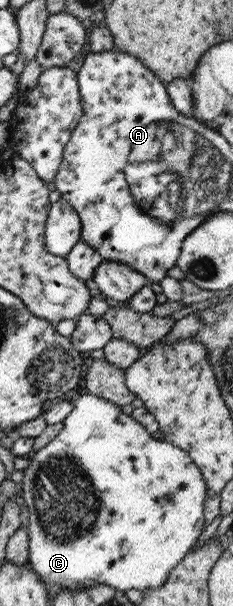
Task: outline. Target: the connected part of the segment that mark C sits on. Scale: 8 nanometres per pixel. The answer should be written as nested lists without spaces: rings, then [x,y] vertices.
[[[89,393],[79,395],[72,402],[72,409],[62,420],[61,430],[43,448],[36,450],[28,459],[29,464],[23,469],[19,489],[23,497],[24,519],[29,540],[27,558],[29,566],[51,588],[77,590],[104,584],[120,590],[145,590],[161,586],[168,570],[171,570],[190,550],[204,529],[203,504],[206,501],[206,484],[200,470],[194,465],[189,455],[165,440],[153,439],[151,435],[131,415],[125,414],[120,407]]]

